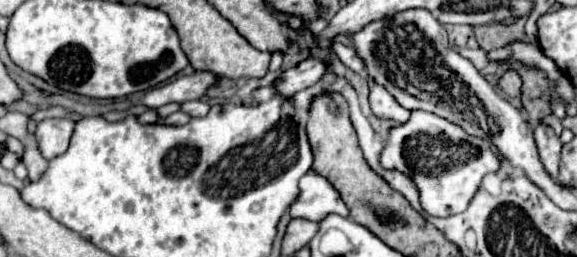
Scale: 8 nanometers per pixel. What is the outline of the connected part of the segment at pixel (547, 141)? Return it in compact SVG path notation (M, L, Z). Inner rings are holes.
M539 124L533 136L541 138L541 162L545 170L555 178L559 174L559 158L561 158L561 140L549 124Z

